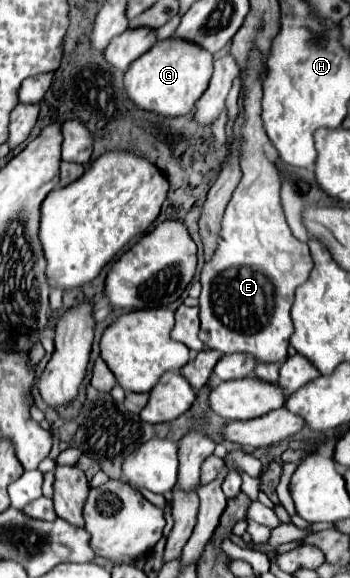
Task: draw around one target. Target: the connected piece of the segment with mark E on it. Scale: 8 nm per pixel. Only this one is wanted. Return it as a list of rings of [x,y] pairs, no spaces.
[[[251,53],[247,71],[241,77],[241,85],[245,87],[245,125],[243,125],[243,157],[241,157],[241,169],[243,179],[239,187],[233,193],[233,199],[229,201],[221,229],[217,239],[217,249],[203,265],[201,271],[201,297],[199,297],[199,317],[201,317],[201,331],[199,339],[209,347],[219,351],[221,355],[231,353],[245,353],[251,355],[257,363],[283,363],[287,359],[287,347],[289,337],[293,335],[293,321],[291,321],[291,305],[295,289],[309,277],[313,269],[313,259],[309,255],[307,243],[301,243],[291,235],[291,229],[285,221],[281,199],[279,199],[279,175],[275,165],[269,161],[265,149],[269,145],[269,139],[263,131],[261,123],[261,85],[259,85],[259,71],[261,71],[261,59],[259,53]]]

